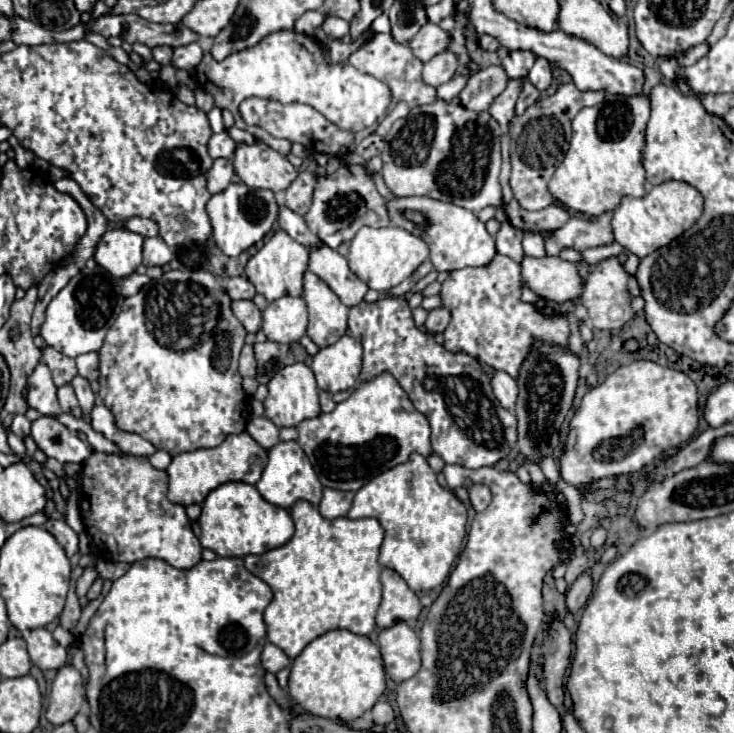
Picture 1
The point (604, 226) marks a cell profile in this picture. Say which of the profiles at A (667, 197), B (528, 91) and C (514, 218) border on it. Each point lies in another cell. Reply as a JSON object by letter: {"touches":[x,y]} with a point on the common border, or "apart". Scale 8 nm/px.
{"A":{"touches":[612,227]},"B":"apart","C":{"touches":[563,224]}}

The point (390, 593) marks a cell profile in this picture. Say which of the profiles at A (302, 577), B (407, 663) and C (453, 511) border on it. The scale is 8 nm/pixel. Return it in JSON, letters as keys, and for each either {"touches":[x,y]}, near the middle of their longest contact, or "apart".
{"A":{"touches":[380,599]},"B":{"touches":[393,622]},"C":{"touches":[402,578]}}

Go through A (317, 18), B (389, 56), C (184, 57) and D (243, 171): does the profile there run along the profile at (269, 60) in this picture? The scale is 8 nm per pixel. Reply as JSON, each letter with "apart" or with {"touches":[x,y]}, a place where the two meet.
{"A":{"touches":[301,32]},"B":{"touches":[376,78]},"C":{"touches":[198,63]},"D":{"touches":[271,147]}}

